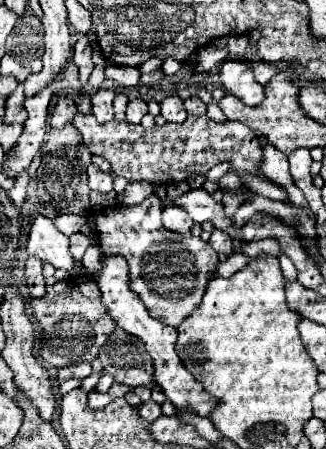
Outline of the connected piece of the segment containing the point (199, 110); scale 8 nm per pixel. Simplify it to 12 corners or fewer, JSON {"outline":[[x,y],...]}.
{"outline":[[188,97],[184,107],[190,115],[206,113],[206,103],[200,97]]}

